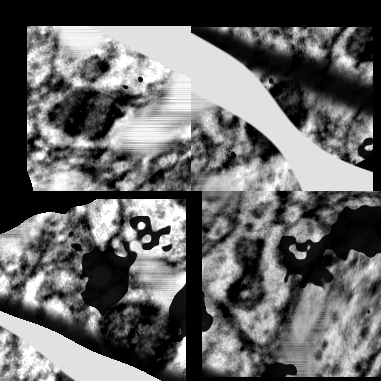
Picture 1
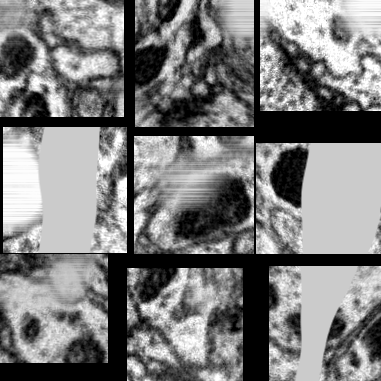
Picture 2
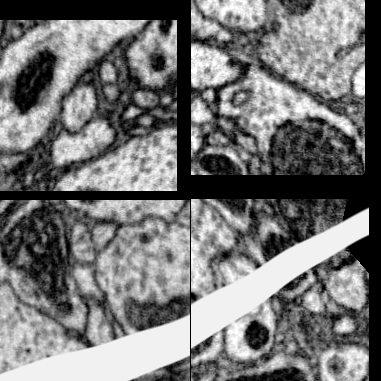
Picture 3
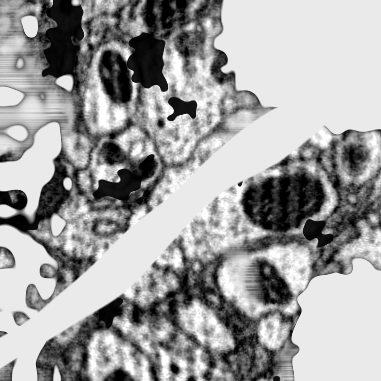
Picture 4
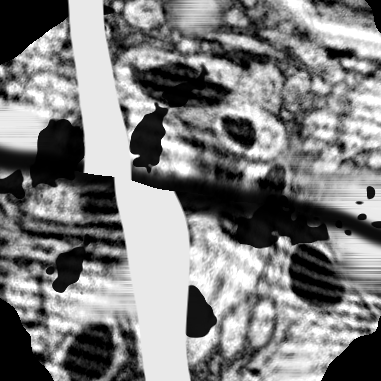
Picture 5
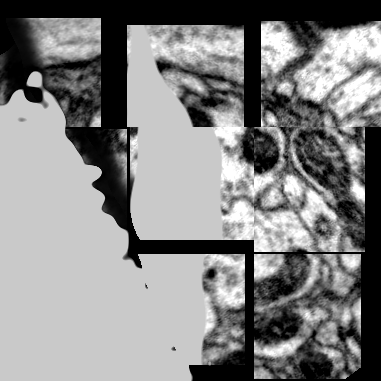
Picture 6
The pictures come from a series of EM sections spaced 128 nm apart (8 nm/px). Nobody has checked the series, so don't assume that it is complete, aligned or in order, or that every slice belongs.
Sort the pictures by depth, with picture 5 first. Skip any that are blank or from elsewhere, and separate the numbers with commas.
5, 2, 1, 4, 6, 3

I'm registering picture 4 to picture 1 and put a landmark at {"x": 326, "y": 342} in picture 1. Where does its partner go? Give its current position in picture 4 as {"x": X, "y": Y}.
{"x": 193, "y": 355}

